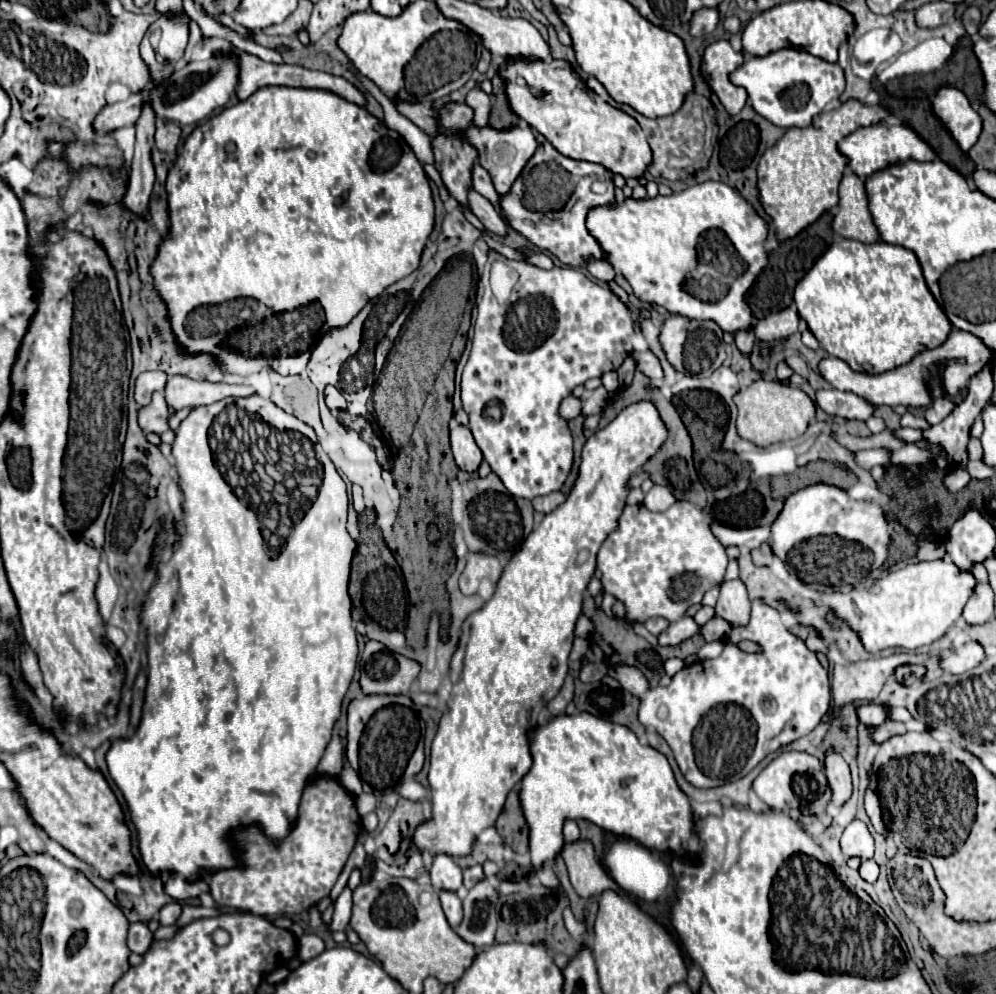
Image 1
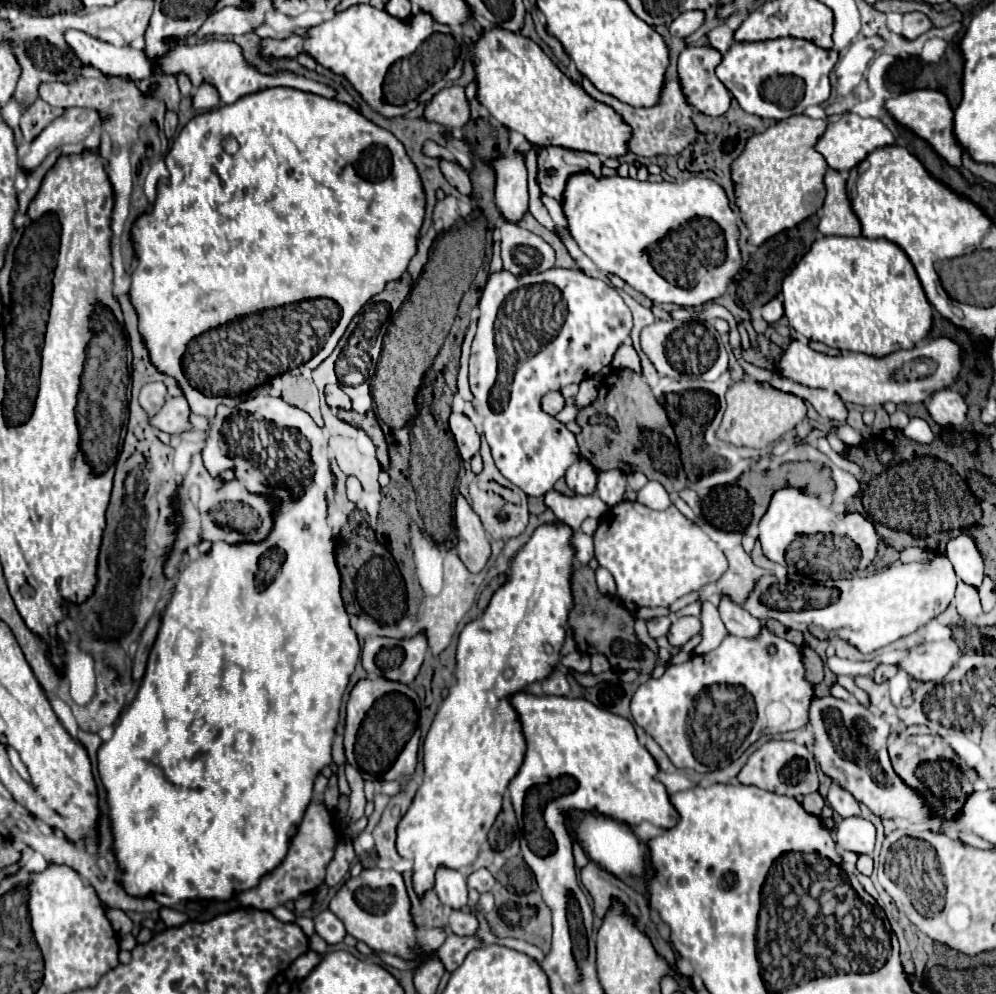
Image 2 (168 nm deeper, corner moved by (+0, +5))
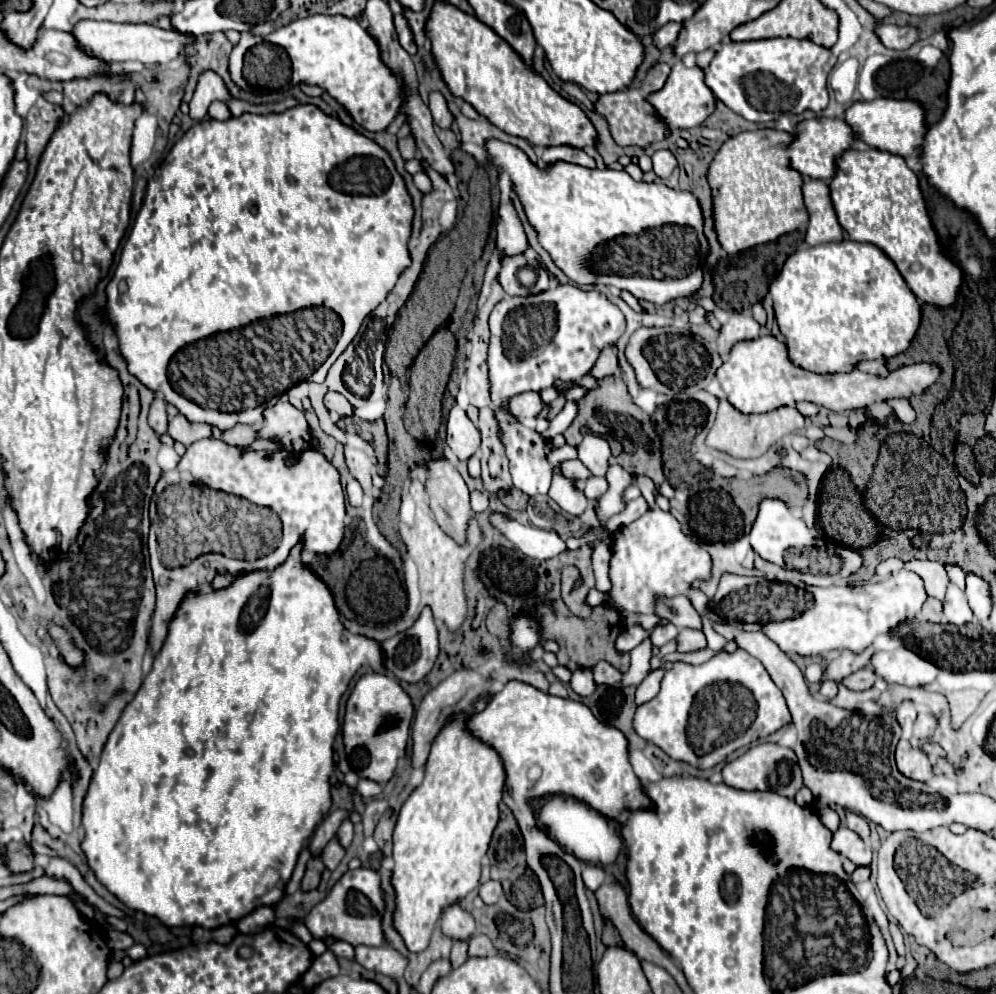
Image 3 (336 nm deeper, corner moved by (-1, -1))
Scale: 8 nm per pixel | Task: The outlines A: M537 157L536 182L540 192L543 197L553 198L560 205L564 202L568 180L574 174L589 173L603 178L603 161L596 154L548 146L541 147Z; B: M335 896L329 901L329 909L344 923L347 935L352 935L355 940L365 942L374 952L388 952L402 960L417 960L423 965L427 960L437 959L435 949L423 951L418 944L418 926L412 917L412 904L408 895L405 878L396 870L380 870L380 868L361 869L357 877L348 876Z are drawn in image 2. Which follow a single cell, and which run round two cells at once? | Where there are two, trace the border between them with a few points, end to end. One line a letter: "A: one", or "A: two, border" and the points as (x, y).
A: one
B: one

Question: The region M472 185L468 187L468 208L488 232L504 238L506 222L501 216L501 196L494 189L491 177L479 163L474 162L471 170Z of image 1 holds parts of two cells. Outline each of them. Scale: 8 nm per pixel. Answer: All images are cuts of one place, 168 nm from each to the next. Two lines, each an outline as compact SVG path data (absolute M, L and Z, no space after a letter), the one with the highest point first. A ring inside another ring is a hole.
M474 162L474 165L472 165L471 176L472 188L480 193L480 195L486 197L486 199L492 203L492 206L496 208L498 214L501 214L501 196L497 193L496 189L494 189L488 171L480 166L479 163Z
M472 186L468 187L467 191L468 208L478 219L482 225L486 227L488 232L504 238L507 235L506 222L503 220L501 214L498 214L496 208L486 197L476 192Z

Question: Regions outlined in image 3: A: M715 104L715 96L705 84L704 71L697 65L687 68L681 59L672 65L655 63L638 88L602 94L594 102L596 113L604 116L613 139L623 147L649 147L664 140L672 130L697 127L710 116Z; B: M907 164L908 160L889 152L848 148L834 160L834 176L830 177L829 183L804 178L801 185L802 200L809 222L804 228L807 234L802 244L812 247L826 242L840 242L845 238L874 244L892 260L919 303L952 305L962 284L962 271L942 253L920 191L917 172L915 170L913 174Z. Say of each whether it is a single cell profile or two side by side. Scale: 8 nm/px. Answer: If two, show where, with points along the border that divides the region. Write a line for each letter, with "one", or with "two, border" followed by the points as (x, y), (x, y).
A: two, border (672, 65), (663, 85), (652, 91), (645, 98), (652, 108), (652, 112), (670, 130)
B: two, border (828, 183), (829, 199), (836, 215), (836, 220), (845, 237)

